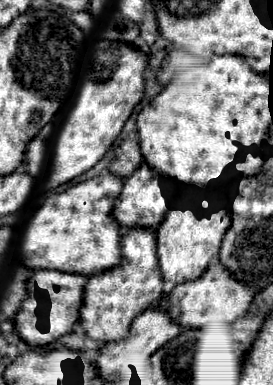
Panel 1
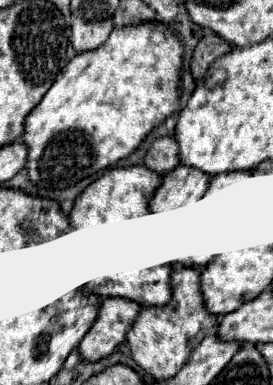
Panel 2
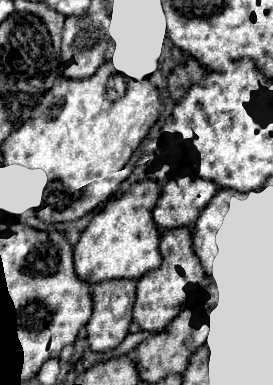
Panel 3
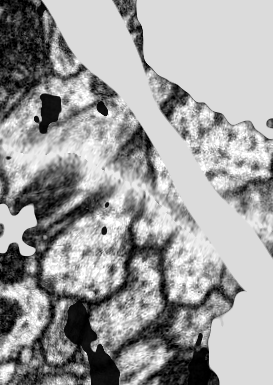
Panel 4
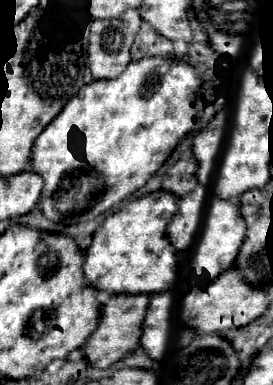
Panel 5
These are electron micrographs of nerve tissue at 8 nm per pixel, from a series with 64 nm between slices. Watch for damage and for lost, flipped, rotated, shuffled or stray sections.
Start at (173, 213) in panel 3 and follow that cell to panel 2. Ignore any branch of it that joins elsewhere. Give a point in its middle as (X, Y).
(183, 191)

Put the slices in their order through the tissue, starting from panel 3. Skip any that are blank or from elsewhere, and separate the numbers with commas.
3, 4, 1, 5, 2

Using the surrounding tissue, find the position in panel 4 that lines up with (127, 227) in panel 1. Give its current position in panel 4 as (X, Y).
(145, 244)

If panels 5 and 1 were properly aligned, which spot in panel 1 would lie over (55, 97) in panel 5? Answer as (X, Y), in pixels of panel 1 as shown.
(56, 94)

